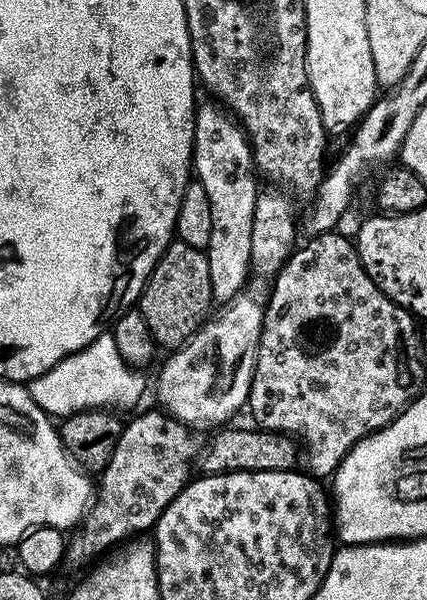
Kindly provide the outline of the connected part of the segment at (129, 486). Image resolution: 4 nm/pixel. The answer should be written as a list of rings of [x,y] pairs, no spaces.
[[[157,410],[146,411],[123,426],[120,441],[116,441],[116,453],[112,453],[112,461],[108,461],[100,473],[102,480],[99,483],[97,480],[96,498],[88,518],[69,536],[67,564],[82,567],[101,551],[109,552],[135,533],[149,532],[168,504],[190,482],[190,463],[192,467],[200,454],[200,442],[194,436],[197,434],[173,415],[167,415],[165,410]]]

